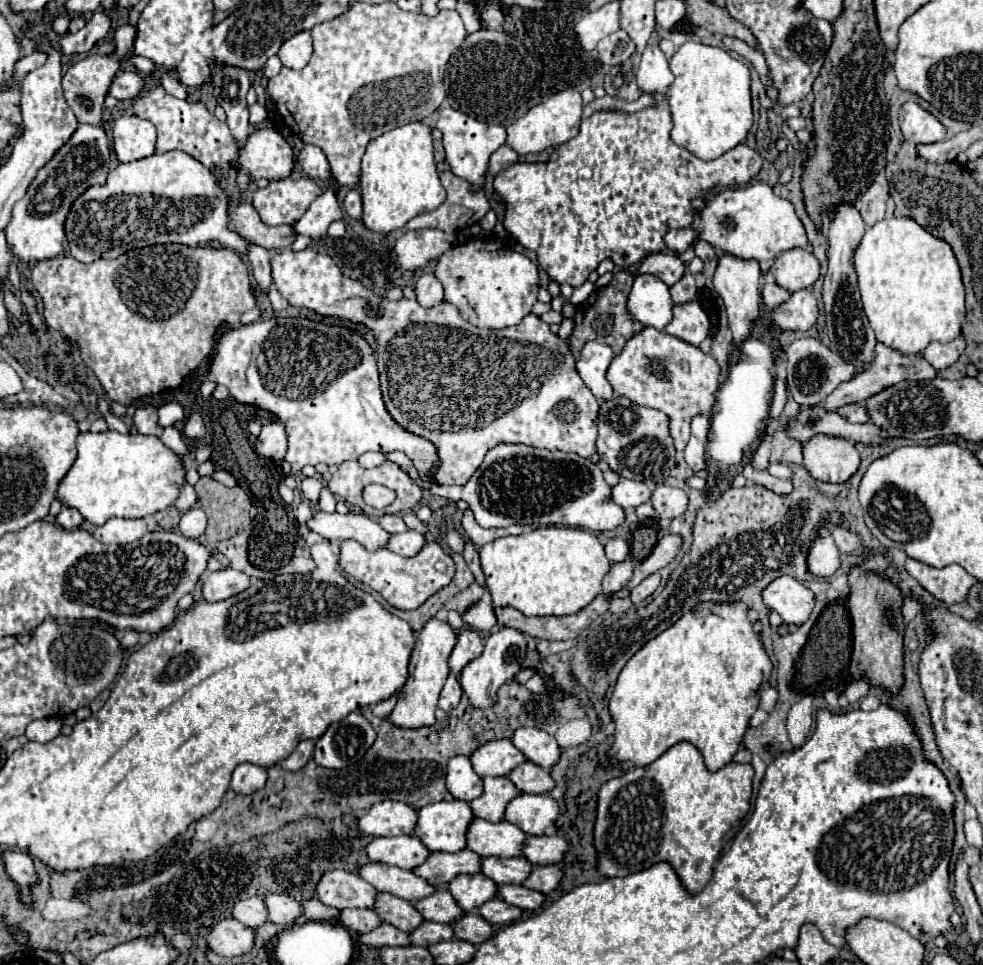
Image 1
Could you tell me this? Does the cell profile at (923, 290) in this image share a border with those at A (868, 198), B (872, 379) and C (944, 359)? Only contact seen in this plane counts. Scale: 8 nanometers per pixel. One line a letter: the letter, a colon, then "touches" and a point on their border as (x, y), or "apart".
A: touches (876, 222)
B: touches (897, 349)
C: touches (940, 341)

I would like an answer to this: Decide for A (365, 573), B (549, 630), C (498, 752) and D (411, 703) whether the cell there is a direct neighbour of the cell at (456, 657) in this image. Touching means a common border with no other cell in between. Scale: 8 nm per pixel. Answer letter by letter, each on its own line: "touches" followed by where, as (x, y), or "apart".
A: apart
B: apart
C: apart
D: touches (450, 653)

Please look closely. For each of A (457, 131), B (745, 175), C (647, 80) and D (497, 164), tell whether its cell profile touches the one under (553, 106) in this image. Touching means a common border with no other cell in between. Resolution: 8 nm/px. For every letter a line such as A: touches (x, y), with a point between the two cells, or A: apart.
A: touches (506, 135)
B: touches (571, 137)
C: apart
D: touches (511, 148)

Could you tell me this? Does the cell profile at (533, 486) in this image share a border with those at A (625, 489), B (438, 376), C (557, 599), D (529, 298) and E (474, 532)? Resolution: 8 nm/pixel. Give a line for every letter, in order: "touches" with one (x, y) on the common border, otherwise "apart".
A: touches (615, 501)
B: touches (512, 442)
C: touches (566, 526)
D: apart
E: touches (491, 527)

